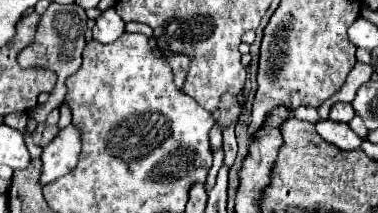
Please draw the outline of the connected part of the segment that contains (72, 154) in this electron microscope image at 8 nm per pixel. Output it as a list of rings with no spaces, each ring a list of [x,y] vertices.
[[[73,125],[61,129],[57,137],[41,151],[41,175],[39,183],[47,185],[61,175],[69,173],[77,165],[77,155],[81,153],[81,141],[77,139],[77,129]]]

